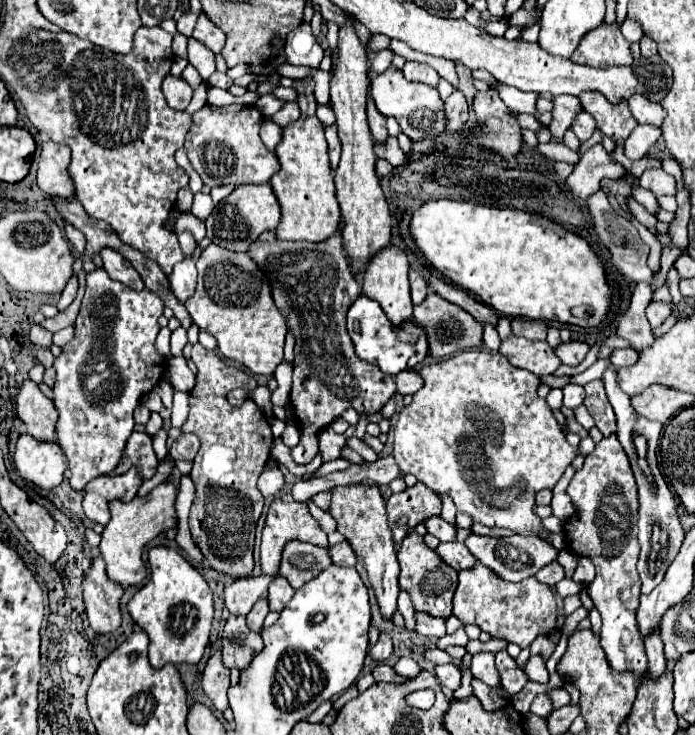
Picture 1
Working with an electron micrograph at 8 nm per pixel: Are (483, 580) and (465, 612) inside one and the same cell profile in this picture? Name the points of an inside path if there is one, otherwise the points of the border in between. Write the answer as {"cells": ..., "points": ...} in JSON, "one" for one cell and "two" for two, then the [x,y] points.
{"cells":"one","points":[[474,585]]}

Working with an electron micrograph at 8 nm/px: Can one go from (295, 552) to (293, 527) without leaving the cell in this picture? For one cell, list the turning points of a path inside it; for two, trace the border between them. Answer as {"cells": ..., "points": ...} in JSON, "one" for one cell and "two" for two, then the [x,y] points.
{"cells":"two","points":[[277,573],[281,565],[282,555],[285,546],[289,544],[289,542],[301,541],[307,544],[318,546],[319,548],[328,548]]}

